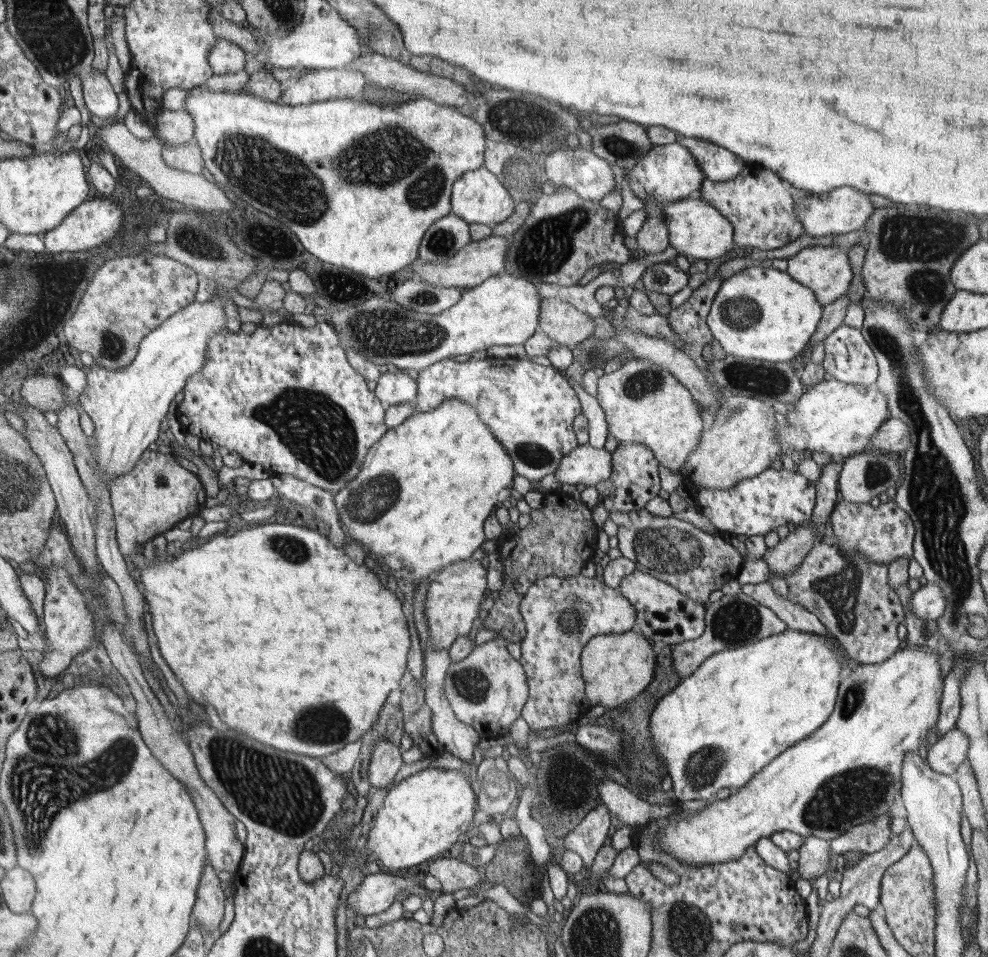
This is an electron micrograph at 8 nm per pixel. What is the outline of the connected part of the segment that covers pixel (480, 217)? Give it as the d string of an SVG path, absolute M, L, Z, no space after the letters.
M482 166L476 170L464 172L458 177L458 182L454 182L453 194L450 195L452 204L452 214L459 216L468 223L478 224L498 224L510 218L517 206L509 189L498 180L494 172L490 172Z

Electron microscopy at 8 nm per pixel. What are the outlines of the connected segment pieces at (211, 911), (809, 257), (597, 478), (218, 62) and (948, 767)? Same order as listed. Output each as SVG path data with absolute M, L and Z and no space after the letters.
M210 861L202 871L202 880L198 883L197 902L194 903L192 924L206 928L214 937L220 935L218 927L224 918L225 895L222 881L218 879L216 870Z
M837 246L803 248L793 257L788 258L787 272L802 286L808 286L818 304L826 306L844 295L852 281L852 266L848 258L848 249Z
M584 443L566 454L553 473L563 484L592 487L607 480L611 474L611 453Z
M217 38L217 44L210 50L210 65L213 74L240 72L246 64L245 50L224 38Z
M957 729L950 730L939 737L936 743L927 746L926 762L934 772L953 776L958 765L968 758L968 745L970 745L970 740L964 732L959 732Z

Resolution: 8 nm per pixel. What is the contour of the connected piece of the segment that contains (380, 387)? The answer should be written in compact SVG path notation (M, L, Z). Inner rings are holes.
M406 371L386 372L379 376L374 392L384 408L411 402L420 394L420 386Z

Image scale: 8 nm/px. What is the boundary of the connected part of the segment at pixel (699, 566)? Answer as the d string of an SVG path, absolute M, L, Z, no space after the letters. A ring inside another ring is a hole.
M645 508L631 512L610 512L608 517L618 529L618 548L622 556L634 562L636 570L658 577L685 596L709 604L710 593L720 590L736 578L744 556L738 554L726 540L699 530L674 517L656 517Z

